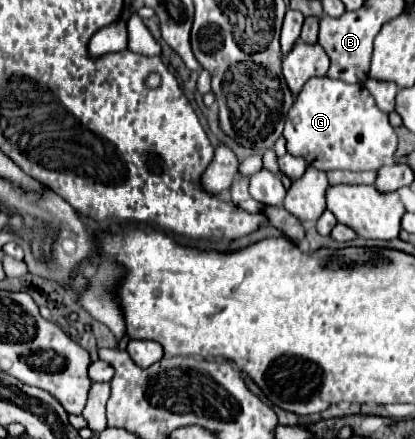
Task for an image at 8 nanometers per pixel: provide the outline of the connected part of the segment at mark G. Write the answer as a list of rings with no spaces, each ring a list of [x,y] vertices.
[[[311,77],[303,85],[303,89],[295,97],[295,103],[287,113],[283,137],[287,139],[287,153],[301,155],[307,161],[307,165],[313,165],[321,171],[331,171],[331,169],[377,171],[381,165],[385,165],[393,157],[397,149],[397,135],[389,125],[387,113],[383,113],[375,105],[371,93],[363,85],[357,85],[357,83],[351,85],[331,77]]]

